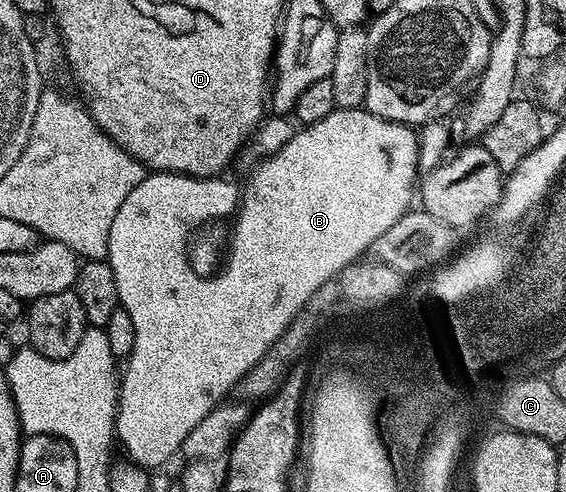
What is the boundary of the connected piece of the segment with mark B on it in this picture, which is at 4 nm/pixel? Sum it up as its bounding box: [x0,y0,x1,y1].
[105,107,419,467]

